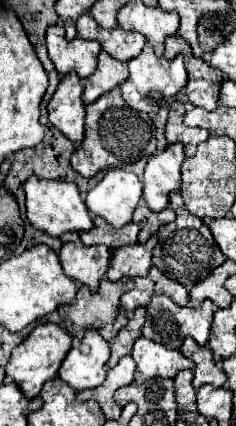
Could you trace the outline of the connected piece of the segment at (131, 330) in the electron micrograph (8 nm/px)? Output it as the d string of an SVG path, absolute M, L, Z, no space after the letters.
M138 308L136 312L132 312L128 316L128 324L118 332L118 336L112 340L112 356L108 360L108 368L116 366L116 362L122 356L128 356L132 352L132 346L136 342L136 338L142 336L142 326L146 320L146 310Z

